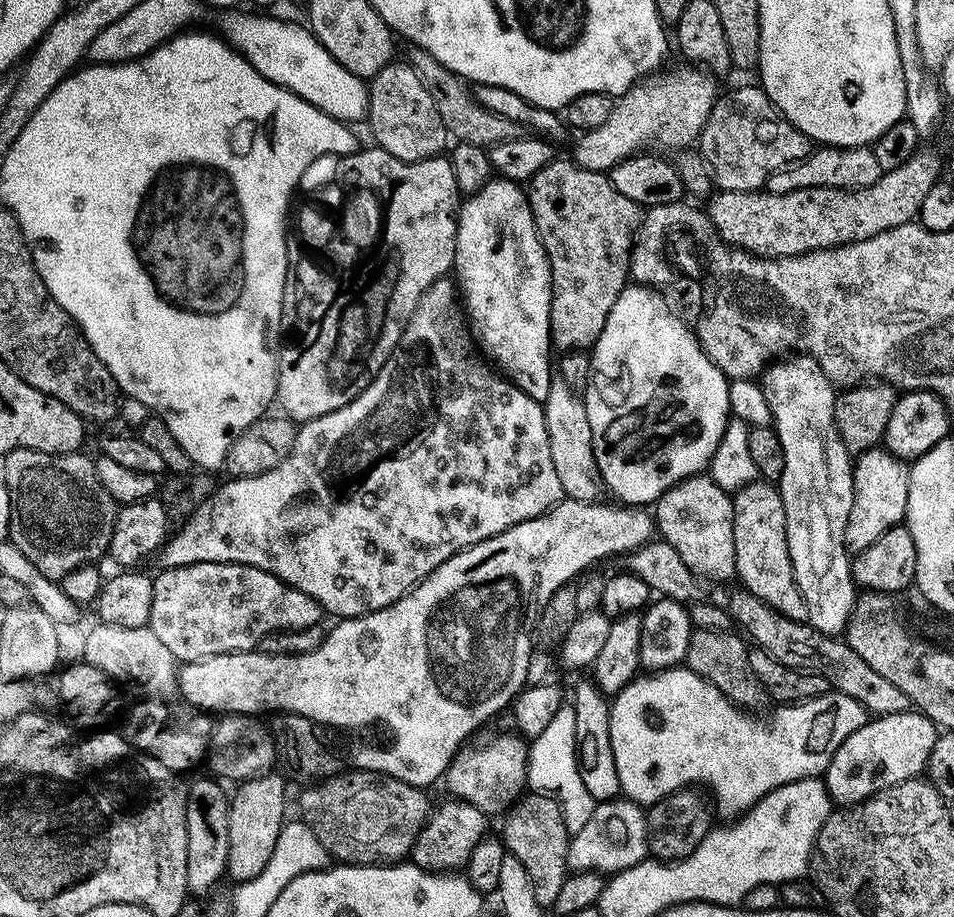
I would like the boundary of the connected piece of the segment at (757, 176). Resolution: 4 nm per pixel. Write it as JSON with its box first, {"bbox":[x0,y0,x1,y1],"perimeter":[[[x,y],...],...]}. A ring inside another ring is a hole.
{"bbox":[698,86,813,192],"perimeter":[[[759,86],[736,88],[725,96],[723,93],[710,110],[710,118],[698,141],[699,155],[708,166],[713,185],[726,192],[763,189],[770,174],[804,160],[813,150],[813,141],[777,112]]]}

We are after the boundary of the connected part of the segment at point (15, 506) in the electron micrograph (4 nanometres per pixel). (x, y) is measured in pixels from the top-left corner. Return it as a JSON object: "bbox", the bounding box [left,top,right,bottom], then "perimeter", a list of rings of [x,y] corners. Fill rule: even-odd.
{"bbox":[2,450,118,582],"perimeter":[[[38,450],[3,453],[2,483],[8,491],[12,516],[8,520],[10,542],[42,570],[48,580],[59,582],[66,574],[105,559],[118,505],[98,482],[96,461],[83,451],[55,456]]]}

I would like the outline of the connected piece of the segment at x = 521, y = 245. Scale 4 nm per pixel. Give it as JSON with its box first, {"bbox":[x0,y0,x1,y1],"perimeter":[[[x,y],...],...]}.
{"bbox":[454,178,554,402],"perimeter":[[[492,178],[461,203],[456,218],[454,276],[462,293],[462,304],[466,309],[470,331],[482,345],[487,359],[494,362],[497,369],[507,373],[512,383],[530,394],[530,398],[543,402],[550,394],[554,379],[554,343],[550,322],[552,267],[548,265],[548,255],[544,253],[544,244],[534,226],[528,197],[519,183]]]}

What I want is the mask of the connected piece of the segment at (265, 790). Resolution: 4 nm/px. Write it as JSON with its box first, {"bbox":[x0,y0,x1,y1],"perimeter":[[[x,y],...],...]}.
{"bbox":[228,774,286,882],"perimeter":[[[265,774],[262,776],[253,776],[252,779],[243,781],[240,788],[231,797],[228,809],[230,810],[230,850],[228,851],[228,871],[229,877],[233,876],[233,881],[241,882],[254,879],[266,867],[266,862],[274,851],[275,843],[278,841],[279,832],[283,830],[286,823],[284,816],[284,780],[283,775],[272,776]]]}

